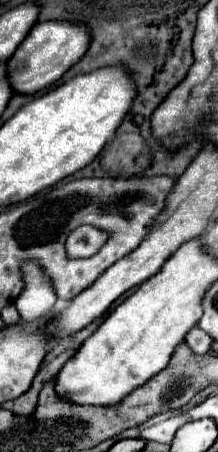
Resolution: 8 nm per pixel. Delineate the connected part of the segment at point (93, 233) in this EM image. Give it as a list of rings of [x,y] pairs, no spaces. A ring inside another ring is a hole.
[[[81,225],[67,237],[69,257],[91,257],[107,239],[107,233],[101,233],[93,225]]]

